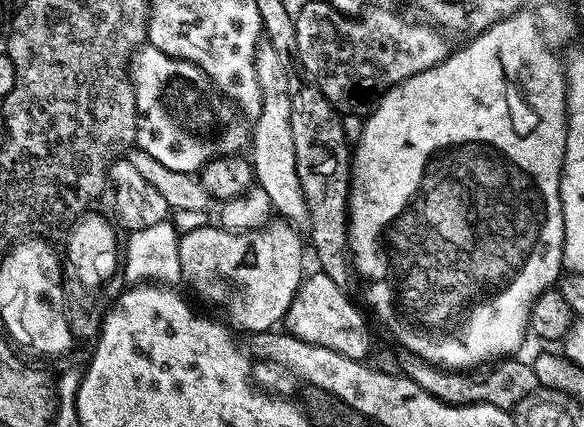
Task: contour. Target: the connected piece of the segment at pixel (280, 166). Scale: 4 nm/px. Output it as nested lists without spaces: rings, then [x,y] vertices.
[[[268,43],[256,48],[256,74],[258,87],[262,87],[262,111],[250,125],[250,160],[255,184],[270,195],[270,203],[285,222],[307,222],[308,208],[302,195],[302,187],[296,170],[294,155],[294,131],[290,131],[290,107],[292,98],[288,89],[288,77],[284,74],[284,65],[275,49]]]

